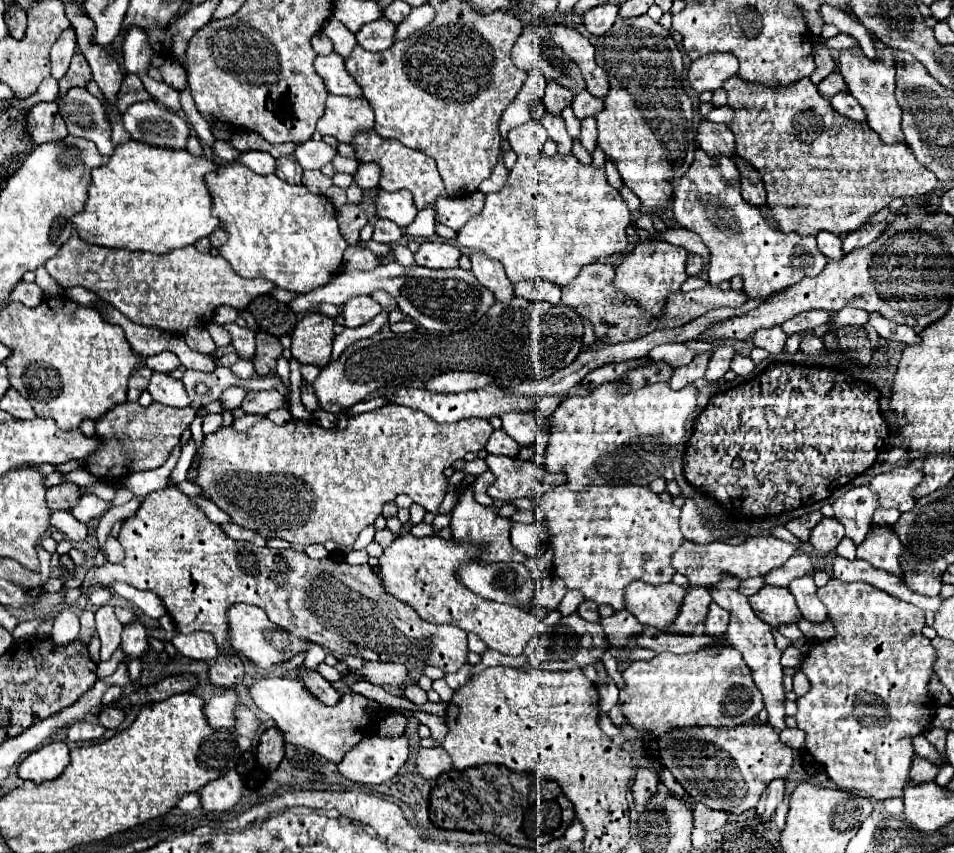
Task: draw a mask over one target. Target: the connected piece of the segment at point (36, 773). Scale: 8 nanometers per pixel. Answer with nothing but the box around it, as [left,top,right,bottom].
[18,741,70,783]

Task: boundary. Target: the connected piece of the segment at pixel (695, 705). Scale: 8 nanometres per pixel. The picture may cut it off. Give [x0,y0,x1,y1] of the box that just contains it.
[620,645,762,735]

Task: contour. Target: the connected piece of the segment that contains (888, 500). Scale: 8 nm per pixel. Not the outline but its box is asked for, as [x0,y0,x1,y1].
[870,465,924,513]

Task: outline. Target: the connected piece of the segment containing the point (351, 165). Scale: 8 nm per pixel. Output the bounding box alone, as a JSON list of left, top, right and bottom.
[331,154,359,175]

